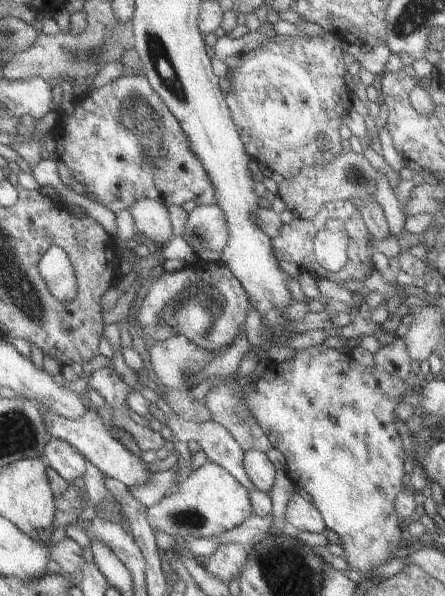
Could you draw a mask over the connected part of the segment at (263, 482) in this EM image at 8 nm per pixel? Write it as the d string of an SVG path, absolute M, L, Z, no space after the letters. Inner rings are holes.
M261 450L245 451L243 468L255 489L268 493L273 486L276 470L267 454Z

